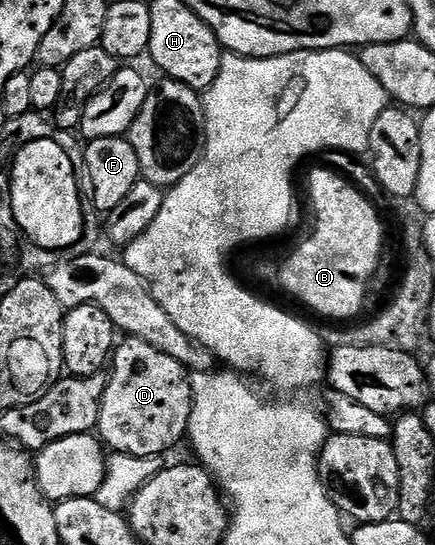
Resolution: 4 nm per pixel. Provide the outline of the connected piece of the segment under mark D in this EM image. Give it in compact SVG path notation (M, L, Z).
M126 338L115 347L112 353L112 363L108 368L108 379L104 390L104 402L100 406L100 418L96 429L103 445L111 453L123 452L133 456L165 457L169 448L183 443L190 430L190 415L196 406L196 392L190 385L191 373L187 372L176 358L168 358L156 346L148 346L148 342L140 342Z

